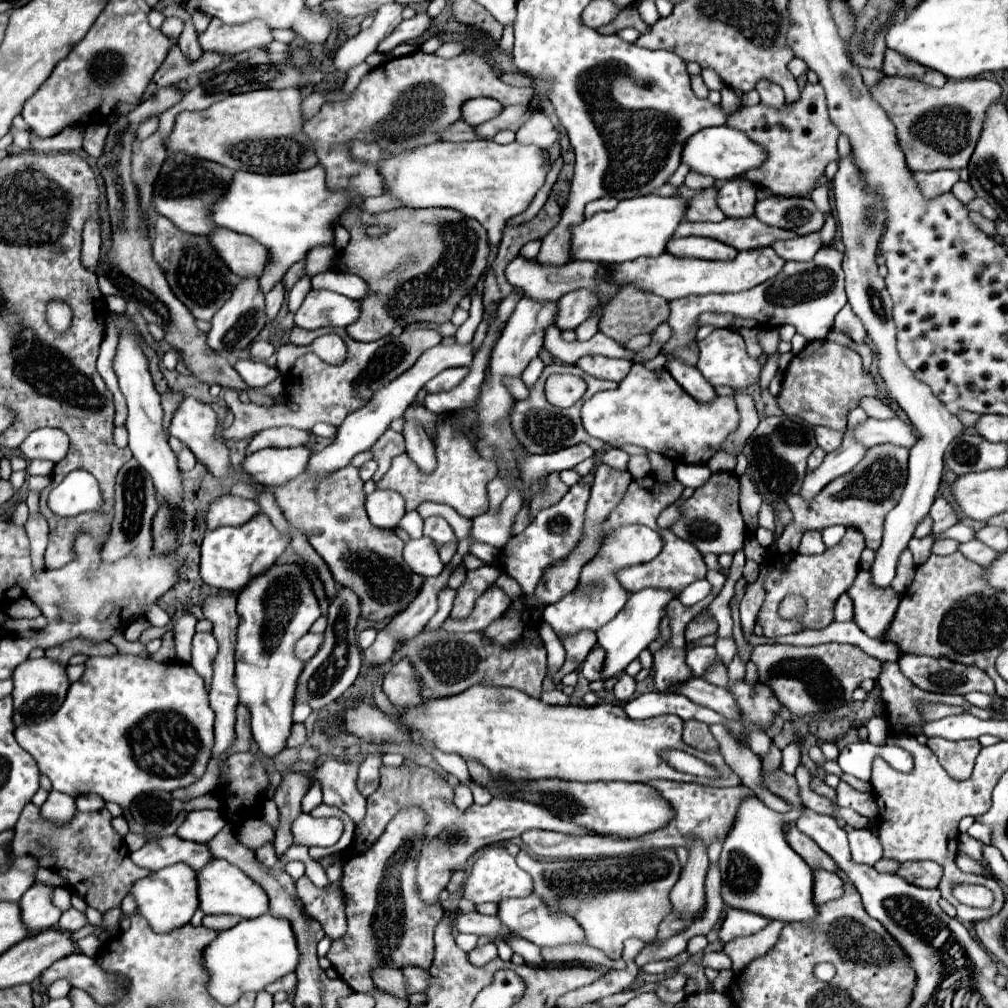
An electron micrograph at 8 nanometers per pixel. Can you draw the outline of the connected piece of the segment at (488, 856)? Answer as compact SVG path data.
M494 844L485 848L484 853L478 857L478 861L472 867L472 873L468 875L464 883L464 897L472 903L488 903L488 901L502 901L510 897L528 897L532 893L532 879L526 871L522 871L516 865L516 859L508 855L508 851L501 844Z

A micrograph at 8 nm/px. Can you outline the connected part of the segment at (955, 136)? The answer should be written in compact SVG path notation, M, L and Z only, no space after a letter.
M882 77L874 87L870 87L870 93L894 121L896 137L910 169L938 171L962 169L942 165L968 165L982 131L984 113L988 105L1000 97L1002 89L996 81L978 77L966 81L948 81L942 89L932 89L906 77Z

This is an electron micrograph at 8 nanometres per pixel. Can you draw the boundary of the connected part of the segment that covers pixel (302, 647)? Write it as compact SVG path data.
M306 633L298 643L296 643L296 655L302 659L302 661L310 661L318 649L322 647L322 633Z

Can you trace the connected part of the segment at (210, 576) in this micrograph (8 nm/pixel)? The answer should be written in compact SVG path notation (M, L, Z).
M264 513L254 515L254 519L240 527L218 527L214 531L206 531L202 541L200 577L210 587L236 593L248 583L250 577L268 569L284 553L290 541L292 537L278 533L278 529L274 529L272 521Z

